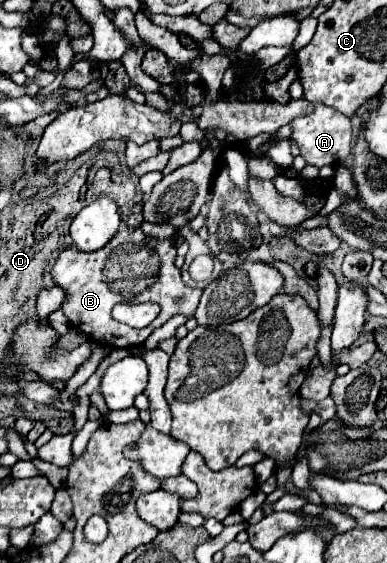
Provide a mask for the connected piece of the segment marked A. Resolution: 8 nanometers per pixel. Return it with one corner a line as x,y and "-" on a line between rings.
312,104
312,106
314,106
314,110
310,114
294,118
290,122
290,126
292,126
290,140
298,144
300,154
308,164
312,164
316,168
322,168
326,164
338,164
352,150
352,144
350,144
350,140
352,140
350,118
344,116
342,112
336,112
336,108
328,108
326,104

